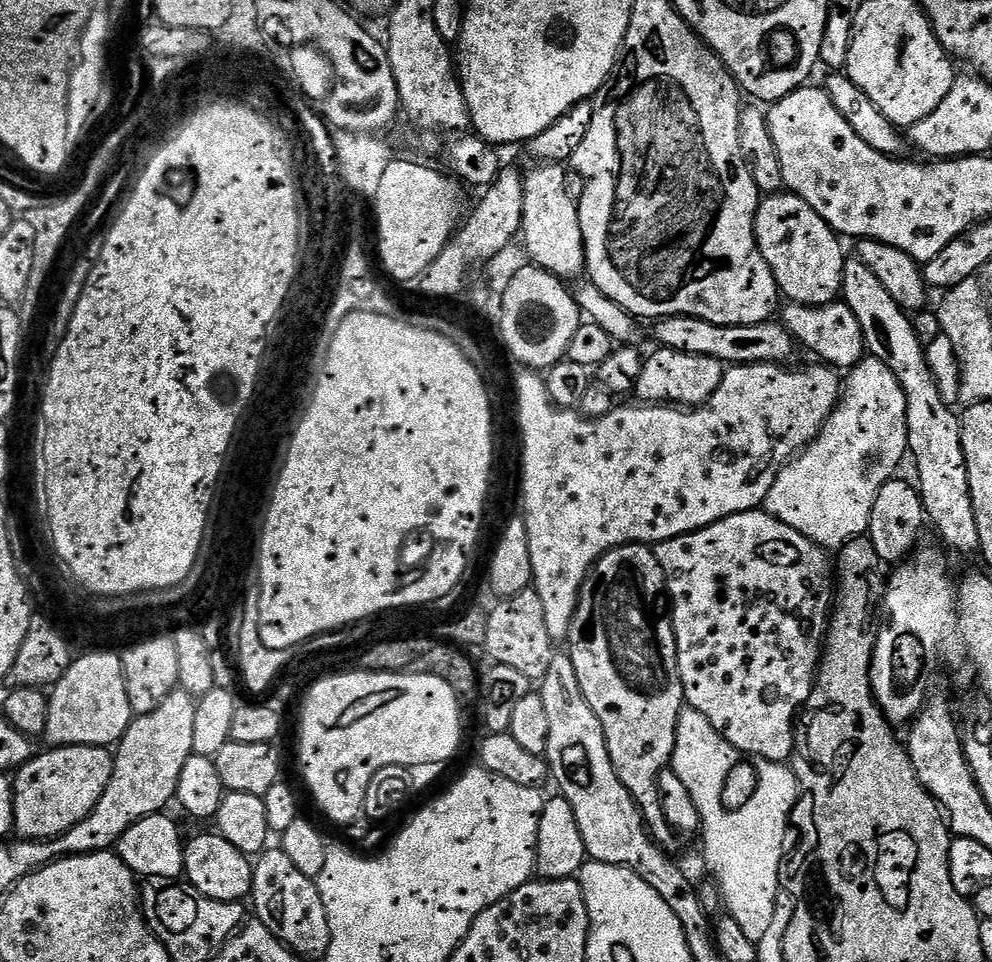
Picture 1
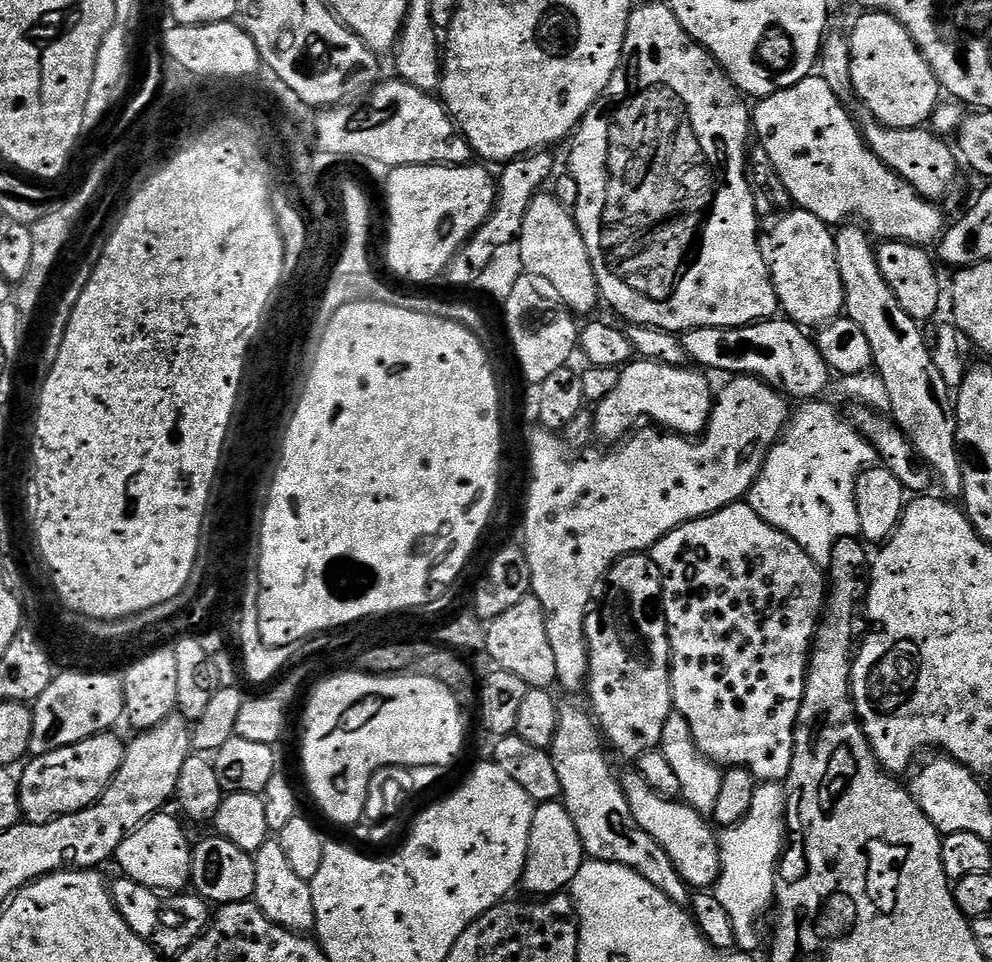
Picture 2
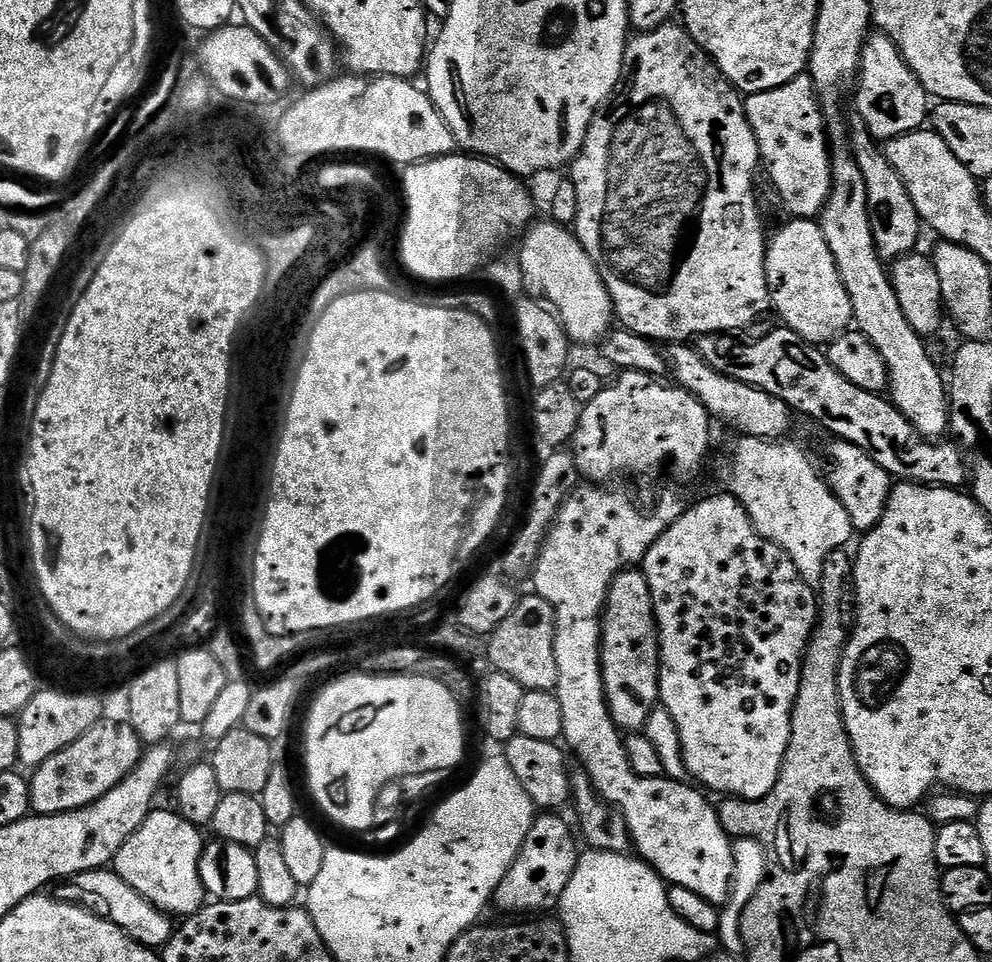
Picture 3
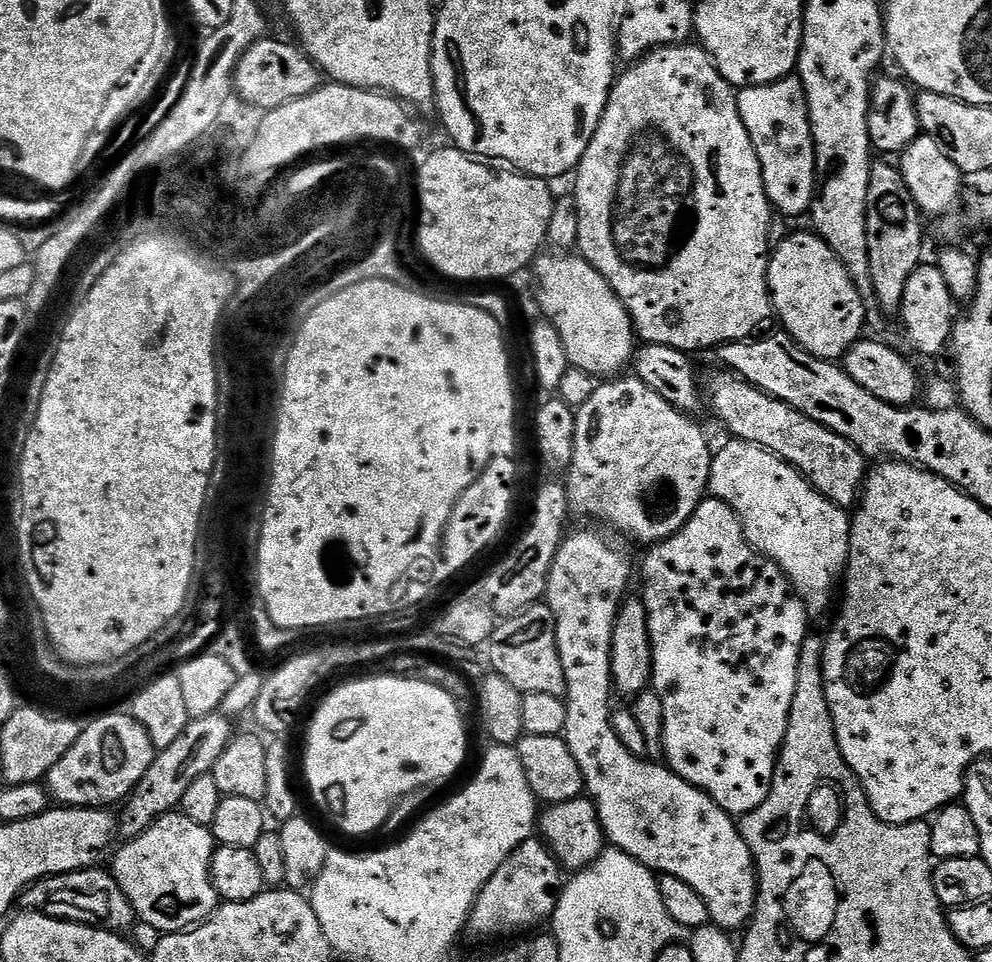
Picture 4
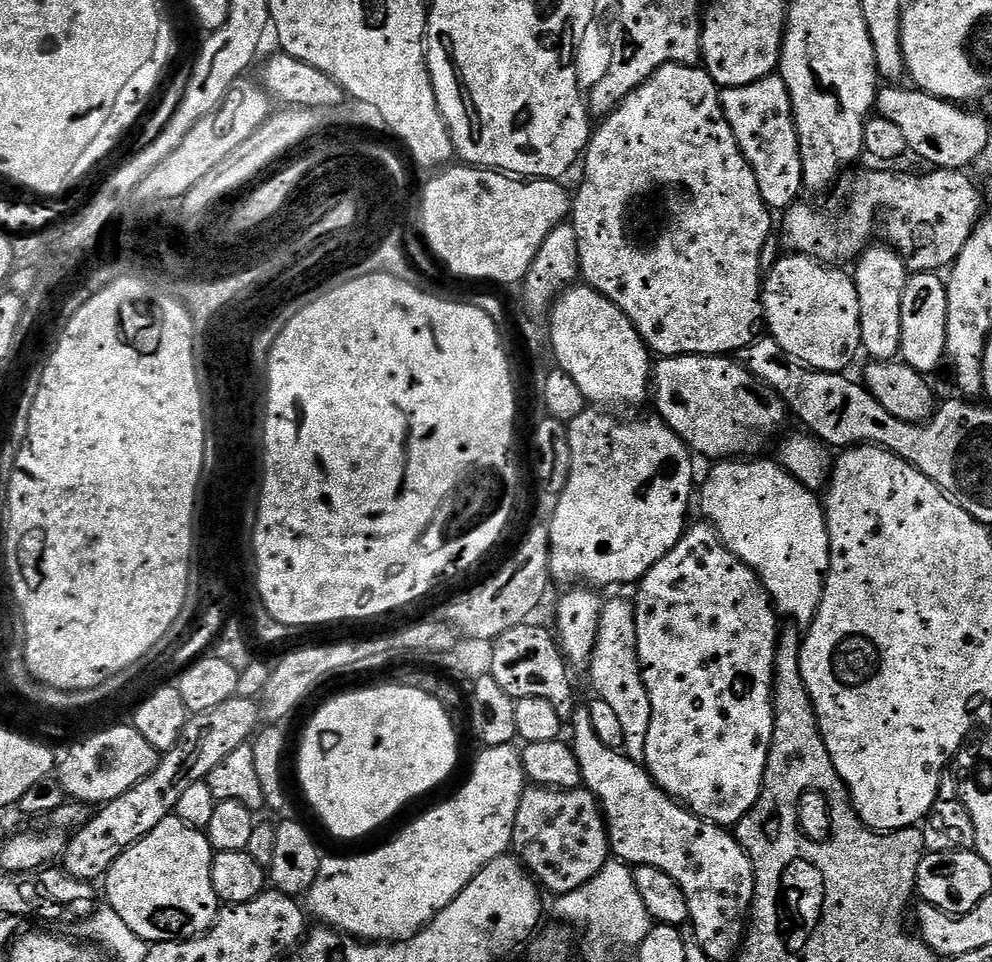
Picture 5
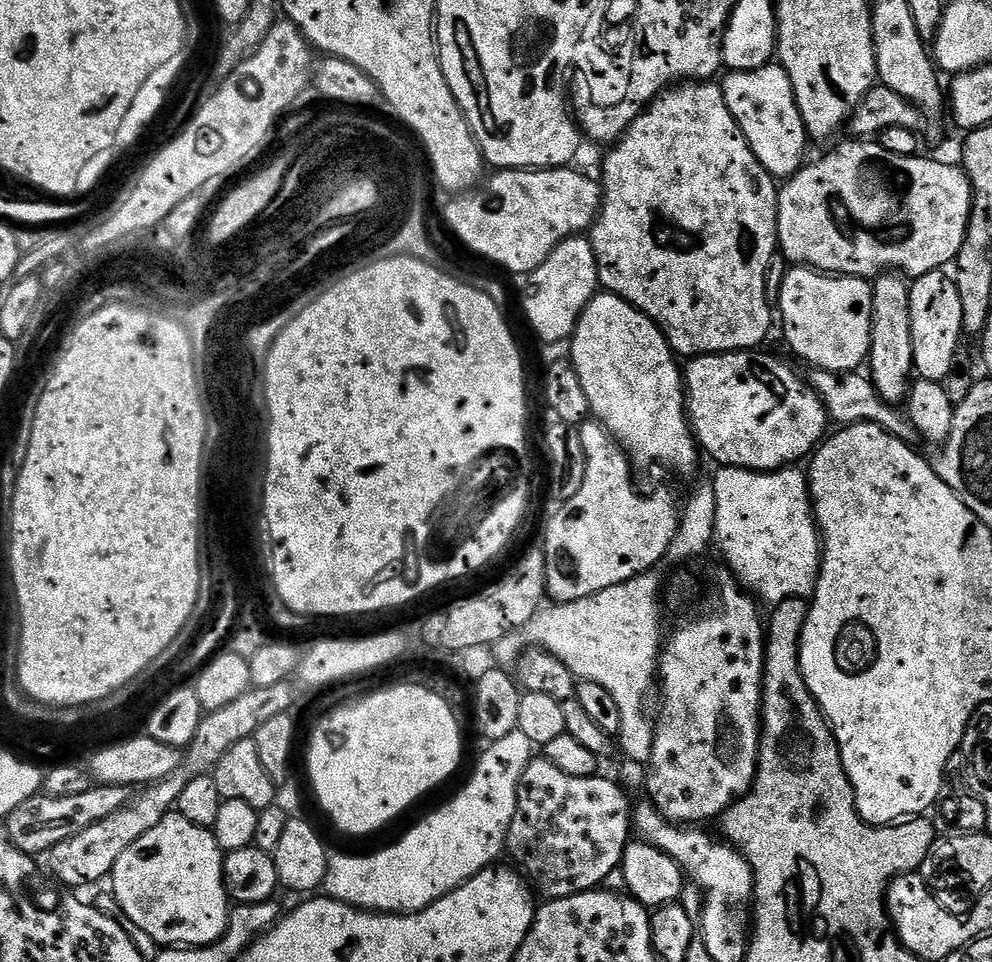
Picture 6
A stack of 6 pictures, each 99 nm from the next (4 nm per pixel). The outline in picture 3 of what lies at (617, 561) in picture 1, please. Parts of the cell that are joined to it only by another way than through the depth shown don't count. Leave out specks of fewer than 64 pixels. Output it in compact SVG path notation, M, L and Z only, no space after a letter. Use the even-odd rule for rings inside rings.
M643 571L621 572L604 604L600 625L600 665L604 671L604 693L608 709L616 727L625 733L639 733L646 726L650 714L658 706L660 698L660 627L656 624L654 598Z

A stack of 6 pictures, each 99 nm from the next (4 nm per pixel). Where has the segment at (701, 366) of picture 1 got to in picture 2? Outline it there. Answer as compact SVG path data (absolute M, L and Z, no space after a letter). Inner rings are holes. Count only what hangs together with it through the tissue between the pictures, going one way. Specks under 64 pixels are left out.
M633 359L620 368L618 386L614 386L614 390L610 390L610 394L606 394L606 398L602 398L602 402L595 405L592 417L595 439L597 441L619 442L625 439L641 422L655 422L663 431L671 432L677 436L699 437L708 427L714 403L714 388L712 392L707 378L703 375L707 376L703 371L692 366L675 368L669 364L660 364L657 360Z

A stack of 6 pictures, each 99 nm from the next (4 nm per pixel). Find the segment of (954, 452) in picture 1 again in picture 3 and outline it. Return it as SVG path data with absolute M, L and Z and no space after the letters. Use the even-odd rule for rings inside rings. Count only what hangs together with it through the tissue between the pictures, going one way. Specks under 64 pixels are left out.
M842 142L831 149L832 157L832 193L824 203L824 211L818 217L822 234L826 234L826 242L830 246L830 254L834 254L834 262L838 266L838 274L846 286L846 294L850 294L852 303L852 319L855 327L865 338L882 354L882 362L888 367L888 382L890 385L890 399L896 408L914 426L914 430L925 441L936 442L941 439L943 432L949 431L948 427L948 394L946 380L940 377L932 356L928 353L925 337L920 336L906 322L906 314L902 314L902 306L898 302L898 294L892 285L891 275L886 271L885 261L880 259L875 246L874 234L871 230L871 214L868 212L866 182L859 169L858 162L852 155L849 145Z

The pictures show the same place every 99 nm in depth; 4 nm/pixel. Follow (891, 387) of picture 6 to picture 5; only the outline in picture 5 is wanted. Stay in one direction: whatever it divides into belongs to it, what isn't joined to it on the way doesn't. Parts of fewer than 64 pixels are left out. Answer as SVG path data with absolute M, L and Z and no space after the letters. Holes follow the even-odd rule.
M871 245L861 253L857 261L858 268L854 271L854 279L859 290L859 302L862 306L862 332L861 347L865 351L872 351L875 359L895 359L903 347L902 336L902 302L905 301L906 286L910 279L910 271L905 260L894 250L886 246Z

